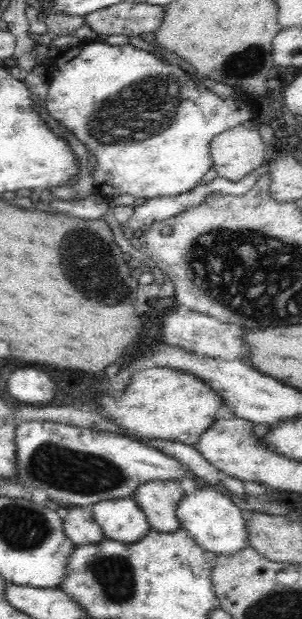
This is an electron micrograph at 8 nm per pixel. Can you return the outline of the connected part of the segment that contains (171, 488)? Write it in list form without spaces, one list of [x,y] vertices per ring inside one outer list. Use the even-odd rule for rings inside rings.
[[[155,480],[140,485],[131,497],[144,513],[148,527],[172,533],[181,527],[177,508],[187,489],[188,486],[180,480]]]

